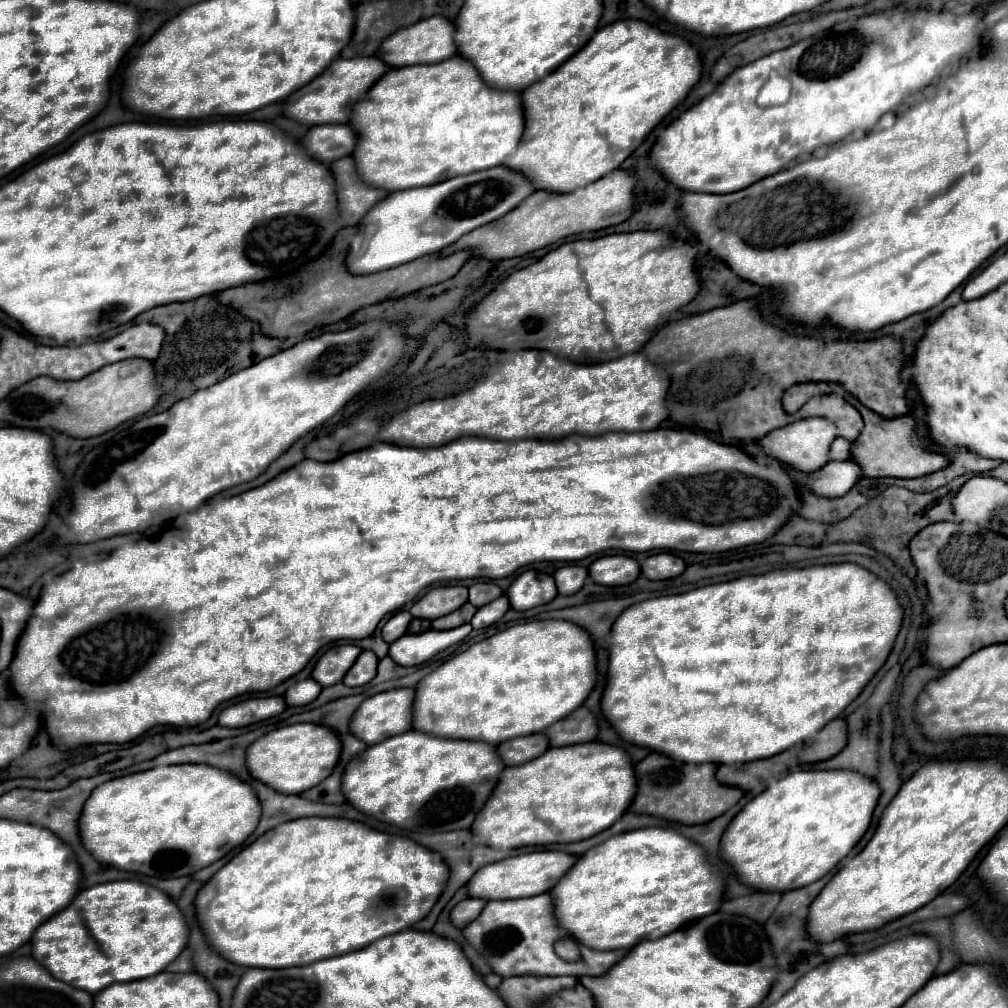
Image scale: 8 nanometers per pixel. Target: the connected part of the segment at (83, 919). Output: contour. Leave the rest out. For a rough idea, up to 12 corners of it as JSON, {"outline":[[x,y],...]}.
{"outline":[[123,880],[85,888],[31,954],[91,994],[159,974],[179,908]]}

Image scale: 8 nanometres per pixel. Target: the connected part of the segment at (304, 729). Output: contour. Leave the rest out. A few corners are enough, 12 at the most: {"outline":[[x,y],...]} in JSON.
{"outline":[[293,724],[245,750],[255,780],[301,794],[333,772],[341,742]]}

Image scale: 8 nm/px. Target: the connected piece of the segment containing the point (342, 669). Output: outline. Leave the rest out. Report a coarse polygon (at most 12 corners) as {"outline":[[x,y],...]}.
{"outline":[[353,644],[329,648],[315,664],[321,686],[343,680],[361,648]]}

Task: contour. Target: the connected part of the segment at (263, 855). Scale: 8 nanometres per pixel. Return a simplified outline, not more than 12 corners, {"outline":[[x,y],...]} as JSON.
{"outline":[[345,818],[267,830],[197,892],[207,944],[307,966],[407,930],[449,868]]}

